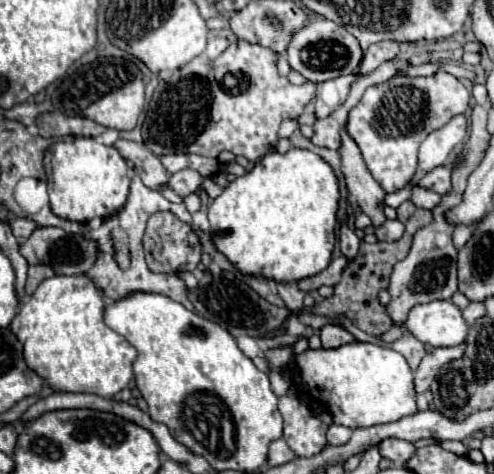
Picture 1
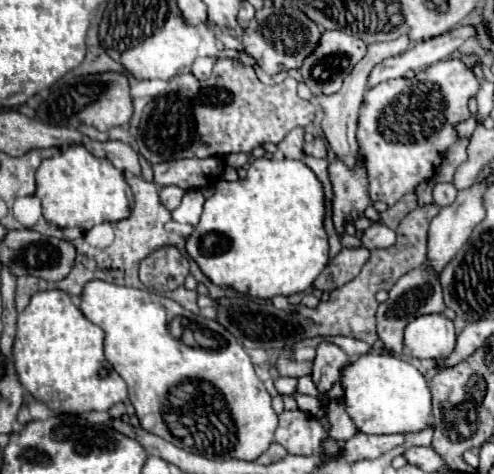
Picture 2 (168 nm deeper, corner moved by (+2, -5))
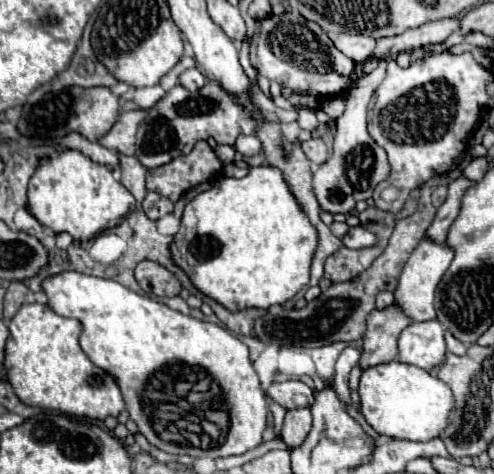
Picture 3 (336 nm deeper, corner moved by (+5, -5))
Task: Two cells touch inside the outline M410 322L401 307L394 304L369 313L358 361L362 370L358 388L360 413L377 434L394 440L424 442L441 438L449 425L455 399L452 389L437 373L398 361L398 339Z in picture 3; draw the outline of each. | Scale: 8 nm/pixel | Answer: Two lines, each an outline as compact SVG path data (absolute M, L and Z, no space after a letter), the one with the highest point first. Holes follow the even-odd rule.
M394 304L383 310L371 311L360 344L360 369L368 370L398 360L398 339L410 322L411 319L403 314L401 307Z
M398 360L362 370L358 393L360 413L368 425L377 434L394 440L424 442L441 438L455 406L452 389L439 379L437 373Z

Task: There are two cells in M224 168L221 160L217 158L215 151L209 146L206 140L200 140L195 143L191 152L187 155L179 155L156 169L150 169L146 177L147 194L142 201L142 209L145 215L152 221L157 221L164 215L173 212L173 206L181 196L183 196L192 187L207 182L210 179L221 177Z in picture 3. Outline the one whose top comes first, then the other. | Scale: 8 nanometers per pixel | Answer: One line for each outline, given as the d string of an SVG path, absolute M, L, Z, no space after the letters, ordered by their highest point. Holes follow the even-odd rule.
M206 140L195 143L187 155L179 155L156 169L150 169L146 177L148 191L169 198L177 203L192 187L221 177L224 168L221 160Z
M148 191L142 201L142 209L145 215L152 221L157 221L164 215L173 212L174 204L169 198L162 197L161 195Z

